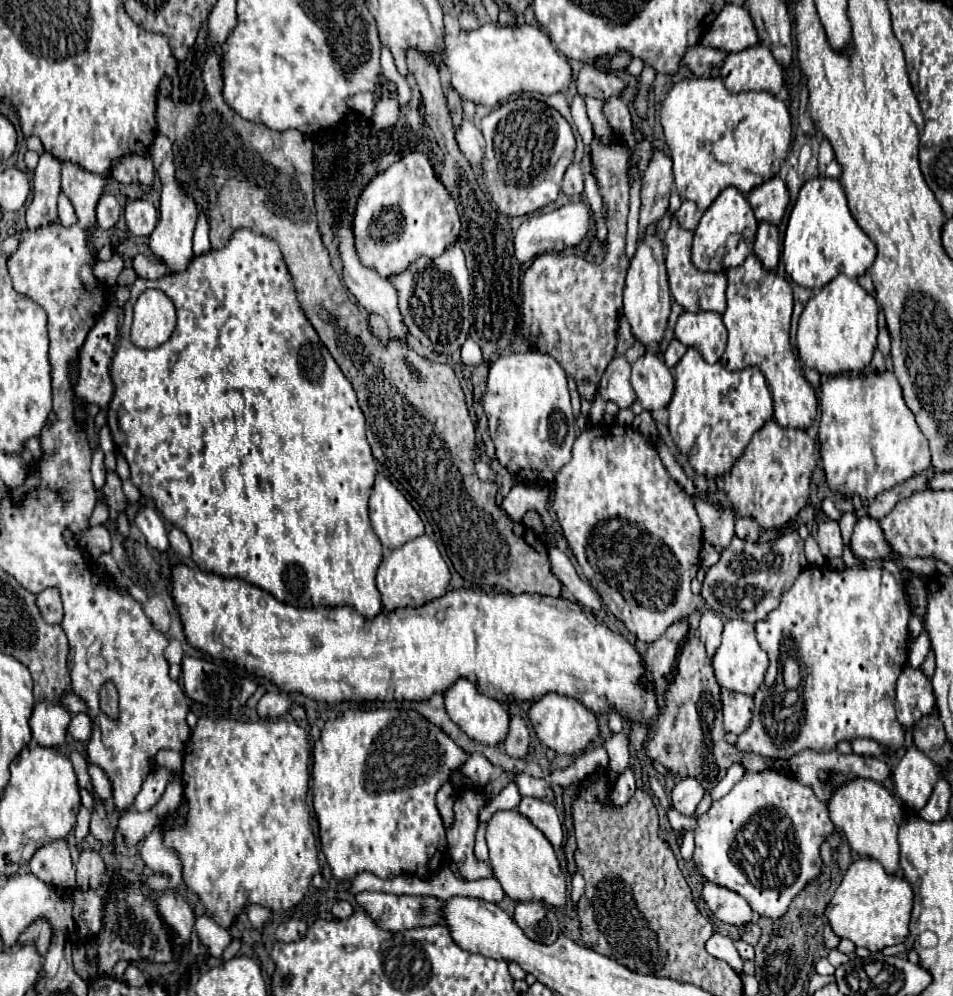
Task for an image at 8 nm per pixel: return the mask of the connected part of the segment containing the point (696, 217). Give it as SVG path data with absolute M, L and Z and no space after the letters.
M684 200L682 206L680 206L680 210L676 212L676 218L678 218L678 222L680 222L682 228L686 228L686 230L694 230L694 228L698 226L702 214L704 214L704 212L702 212L696 204L692 204L690 200Z

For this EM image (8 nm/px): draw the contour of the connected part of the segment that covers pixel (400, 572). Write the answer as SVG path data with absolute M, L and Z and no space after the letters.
M418 536L406 542L404 546L388 552L376 574L376 586L382 594L382 604L386 612L404 606L416 608L434 598L440 598L446 592L448 582L450 582L450 570L436 548L436 542L428 536Z

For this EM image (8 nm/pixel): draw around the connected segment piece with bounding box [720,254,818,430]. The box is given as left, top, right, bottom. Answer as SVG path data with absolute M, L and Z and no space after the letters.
M756 254L746 256L744 264L726 268L726 312L722 320L728 330L728 344L720 360L728 370L758 366L772 392L776 422L784 428L810 428L818 414L818 400L812 384L798 370L790 344L792 288L774 270L766 270Z

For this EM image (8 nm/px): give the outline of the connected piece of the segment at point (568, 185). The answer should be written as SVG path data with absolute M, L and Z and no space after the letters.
M572 162L564 174L564 180L562 180L562 192L568 194L568 196L576 196L576 194L582 194L584 190L584 178L582 178L582 168L580 164Z

